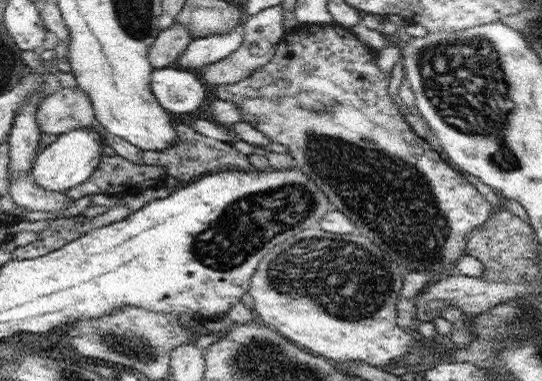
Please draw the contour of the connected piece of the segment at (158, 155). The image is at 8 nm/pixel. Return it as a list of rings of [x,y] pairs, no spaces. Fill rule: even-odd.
[[[174,124],[176,129],[176,144],[166,148],[166,150],[141,150],[142,159],[147,165],[162,166],[166,168],[167,174],[176,177],[178,180],[184,180],[185,183],[196,182],[202,176],[226,172],[226,170],[251,170],[252,164],[248,157],[242,154],[230,142],[222,142],[204,136],[204,134],[190,128],[186,124]]]

